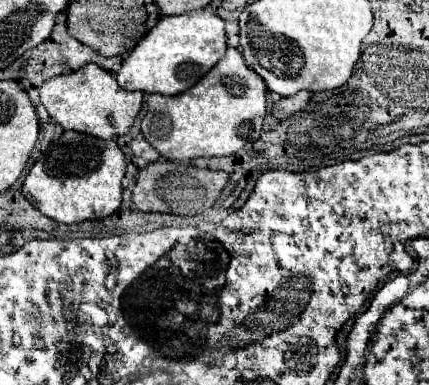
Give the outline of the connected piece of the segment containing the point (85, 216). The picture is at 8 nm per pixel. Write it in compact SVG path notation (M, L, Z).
M63 132L35 162L21 192L41 214L61 224L107 218L121 206L121 180L125 170L127 162L115 140L101 140L81 132Z

